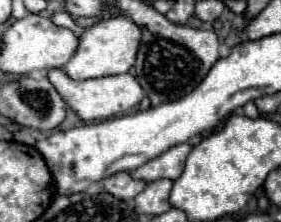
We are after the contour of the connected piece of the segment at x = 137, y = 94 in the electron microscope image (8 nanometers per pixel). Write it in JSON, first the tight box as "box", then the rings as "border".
{"box":[47,69,143,121],"border":[[[49,69],[47,77],[51,85],[57,89],[57,93],[63,97],[63,101],[83,119],[83,121],[103,121],[117,115],[127,113],[131,107],[135,107],[143,99],[143,89],[137,83],[137,79],[129,73],[123,75],[111,75],[111,77],[97,77],[97,79],[85,79],[75,81],[71,79],[63,69]]]}

